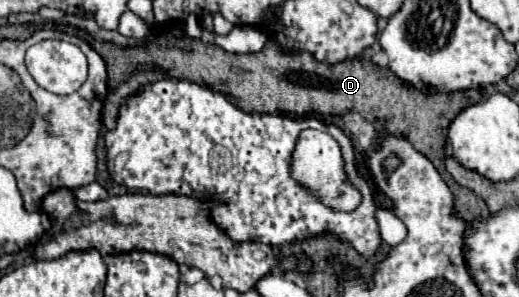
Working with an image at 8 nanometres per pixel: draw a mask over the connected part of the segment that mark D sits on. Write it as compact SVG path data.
M158 35L152 37L146 47L126 47L126 49L118 49L112 43L94 41L92 37L86 39L102 55L108 69L108 85L112 89L122 81L126 81L134 73L134 69L146 71L152 67L176 79L180 77L194 79L214 91L226 93L228 97L234 91L234 105L250 113L278 111L278 113L294 113L300 117L310 113L328 117L328 115L346 115L350 111L358 111L378 129L388 129L394 135L406 137L414 149L424 153L434 163L442 179L452 189L456 201L456 213L462 219L476 221L476 219L488 219L490 215L486 203L480 197L476 197L470 189L460 187L444 169L444 159L446 159L444 147L448 137L446 135L448 125L456 119L456 115L462 109L482 101L482 93L478 89L456 91L456 93L422 93L412 85L402 83L390 69L380 69L378 65L372 65L370 59L358 57L338 65L326 65L326 63L318 63L310 53L282 51L274 41L270 41L258 53L234 55L220 49L218 45L202 43L200 39L172 37L172 35L170 35L170 43L168 37Z

